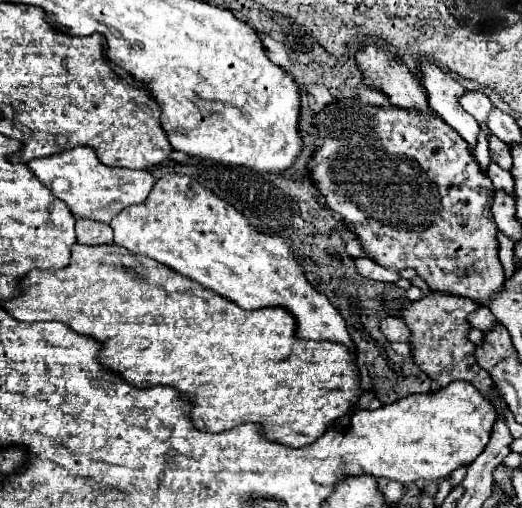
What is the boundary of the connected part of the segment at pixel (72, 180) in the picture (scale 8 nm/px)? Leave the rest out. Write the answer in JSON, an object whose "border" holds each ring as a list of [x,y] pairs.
{"border":[[[76,147],[62,153],[56,153],[52,157],[32,159],[28,167],[34,171],[34,175],[54,193],[54,197],[62,199],[74,217],[86,217],[96,219],[102,223],[110,223],[114,215],[118,215],[124,207],[130,207],[134,203],[142,203],[156,179],[150,171],[134,171],[134,169],[120,169],[120,167],[108,167],[104,165],[96,151],[90,147]]]}

